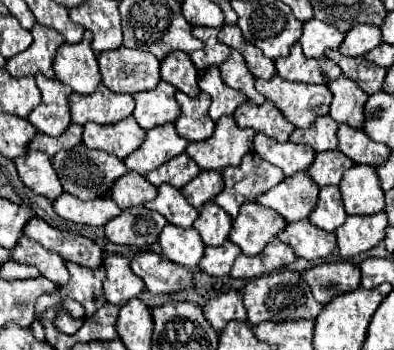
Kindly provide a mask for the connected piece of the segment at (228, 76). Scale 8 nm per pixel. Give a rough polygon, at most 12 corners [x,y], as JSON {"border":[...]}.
{"border":[[237,49],[219,65],[223,81],[261,105],[243,55]]}

